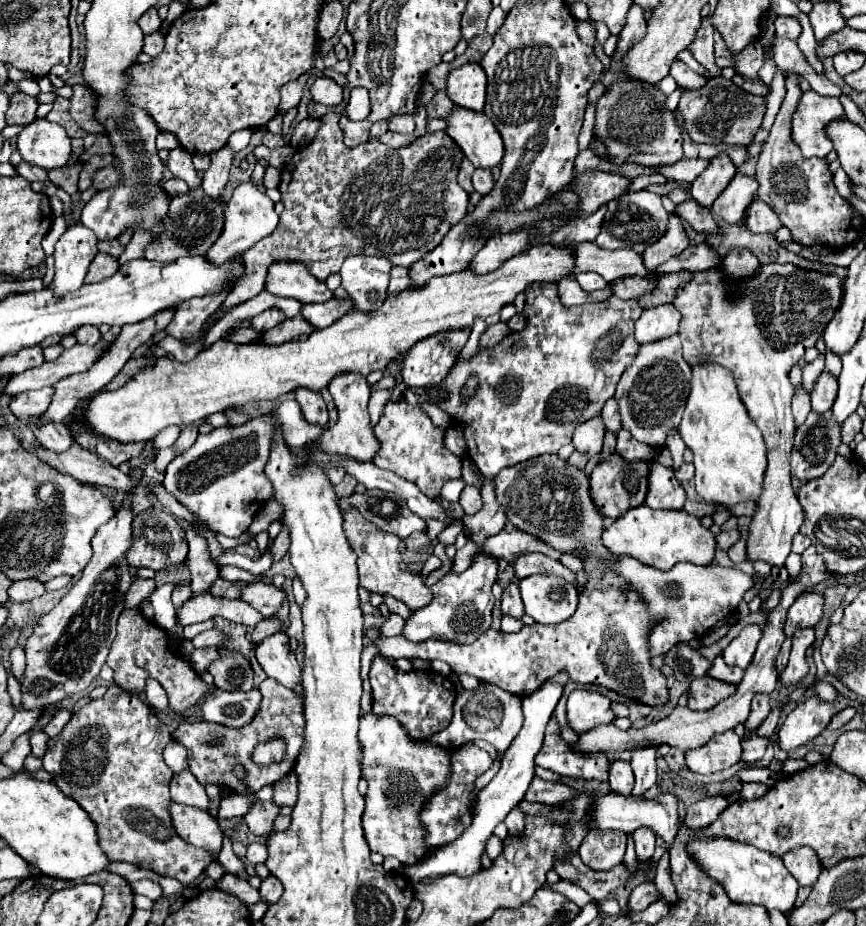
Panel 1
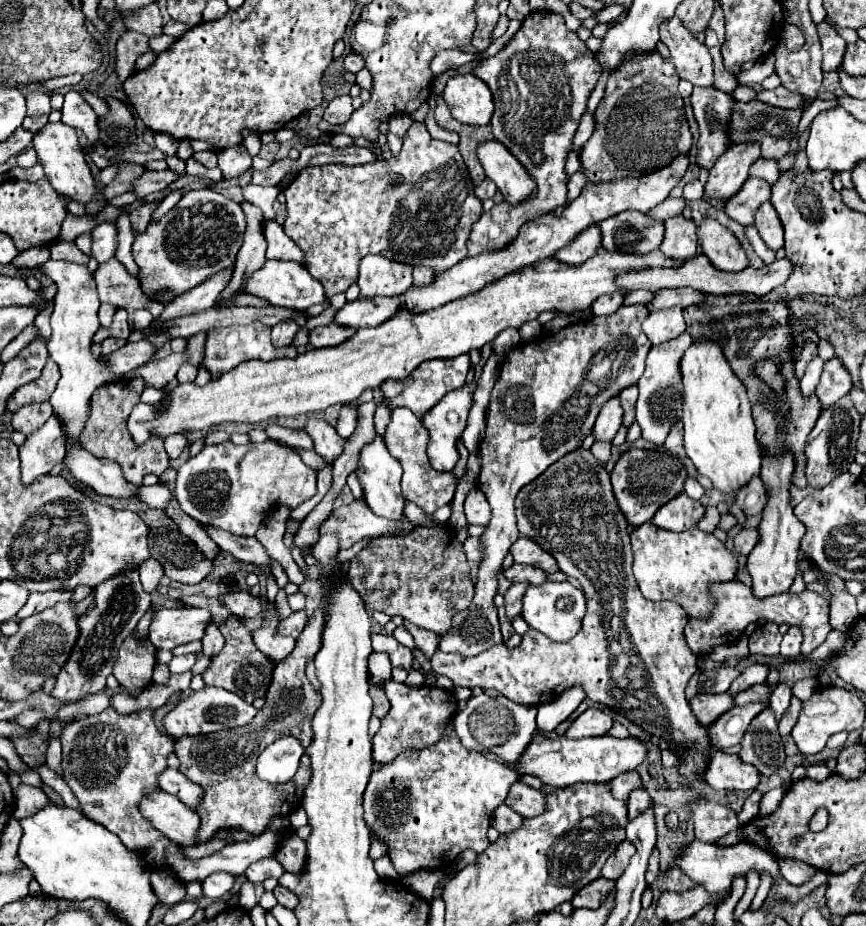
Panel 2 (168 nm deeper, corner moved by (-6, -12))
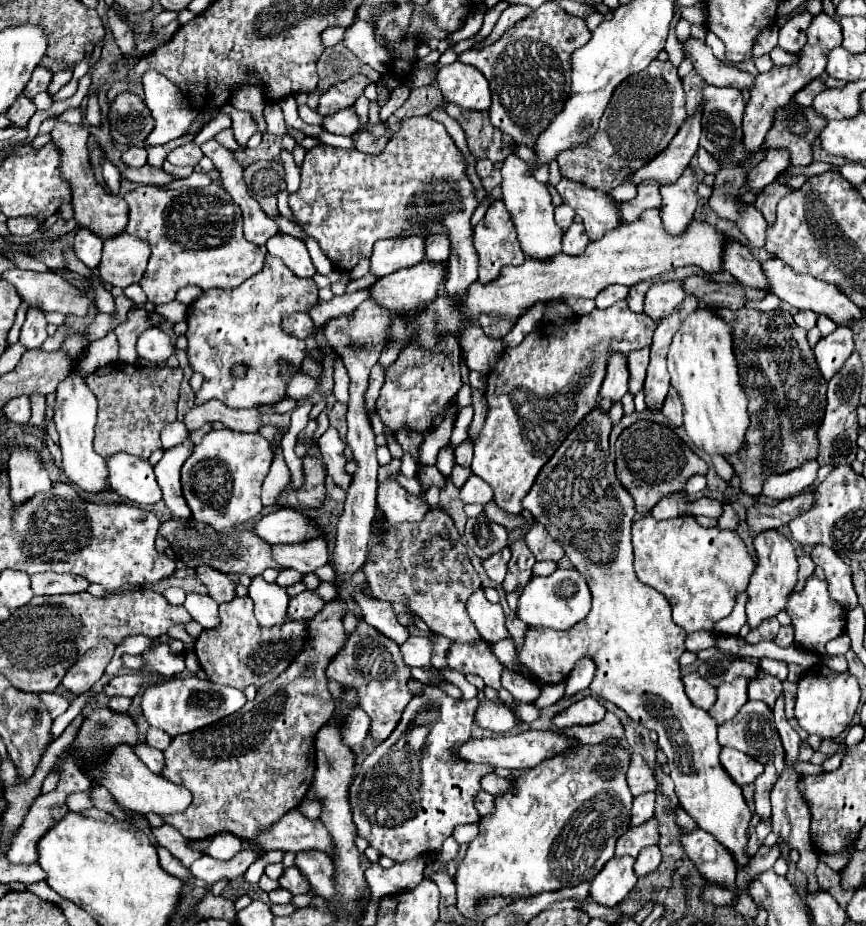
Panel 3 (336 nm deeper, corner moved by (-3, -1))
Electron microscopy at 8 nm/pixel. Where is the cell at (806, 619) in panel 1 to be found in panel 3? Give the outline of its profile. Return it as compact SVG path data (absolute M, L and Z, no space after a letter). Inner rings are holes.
M782 626L776 640L774 640L778 646L792 646L794 644L794 628L792 626Z

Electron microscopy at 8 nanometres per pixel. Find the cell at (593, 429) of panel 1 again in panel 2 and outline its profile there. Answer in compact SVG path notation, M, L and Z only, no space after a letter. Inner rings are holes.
M611 397L603 407L595 421L595 437L597 441L611 441L617 433L617 429L623 423L623 407L619 403L619 397Z

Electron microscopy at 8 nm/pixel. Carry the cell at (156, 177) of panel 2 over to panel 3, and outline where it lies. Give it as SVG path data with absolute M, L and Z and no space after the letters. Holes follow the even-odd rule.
M186 144L168 154L168 162L174 166L196 166L204 154L200 152L198 146Z

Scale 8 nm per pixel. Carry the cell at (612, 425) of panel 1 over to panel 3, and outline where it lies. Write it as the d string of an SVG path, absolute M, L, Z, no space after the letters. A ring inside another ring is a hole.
M636 350L628 354L628 370L630 370L630 380L628 380L628 392L636 396L642 390L644 378L646 378L646 366L648 366L648 354L650 350Z

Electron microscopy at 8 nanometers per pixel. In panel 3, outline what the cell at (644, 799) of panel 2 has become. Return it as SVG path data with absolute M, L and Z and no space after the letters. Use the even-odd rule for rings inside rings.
M646 792L634 798L632 804L632 824L644 824L654 816L654 792Z

